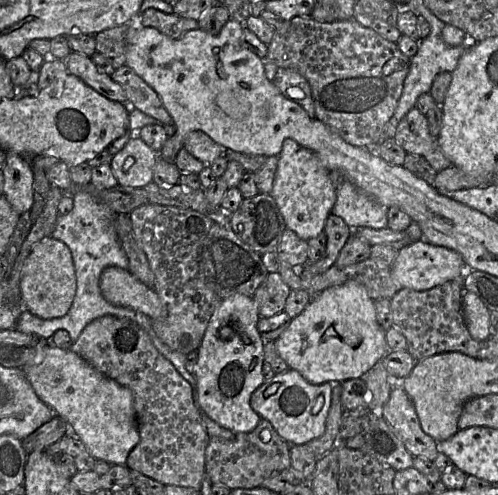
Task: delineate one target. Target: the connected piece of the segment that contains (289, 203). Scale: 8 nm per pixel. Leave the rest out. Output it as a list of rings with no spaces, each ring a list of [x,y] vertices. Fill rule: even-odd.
[[[291,138],[283,141],[271,195],[283,216],[286,228],[305,241],[323,232],[336,201],[336,189],[330,171],[313,151]]]

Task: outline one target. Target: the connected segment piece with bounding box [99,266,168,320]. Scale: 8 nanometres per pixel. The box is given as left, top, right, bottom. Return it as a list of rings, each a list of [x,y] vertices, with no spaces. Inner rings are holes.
[[[106,267],[101,273],[99,285],[105,300],[114,306],[142,312],[152,320],[167,317],[167,308],[158,294],[140,282],[128,269]]]

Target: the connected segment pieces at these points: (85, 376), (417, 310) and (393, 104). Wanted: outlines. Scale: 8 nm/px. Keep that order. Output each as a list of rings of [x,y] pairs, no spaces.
[[[39,339],[31,363],[27,363],[21,369],[39,399],[73,428],[76,437],[83,442],[92,457],[106,461],[110,465],[126,464],[129,453],[140,440],[133,394],[129,388],[104,376],[71,350],[56,347],[47,339]]]
[[[458,280],[426,291],[400,289],[391,298],[394,328],[407,341],[407,352],[416,361],[445,352],[460,352],[472,358],[478,356],[482,342],[472,338],[462,313],[463,289]]]
[[[310,16],[294,17],[284,21],[281,27],[276,29],[272,41],[268,44],[266,61],[303,75],[311,88],[315,118],[347,143],[367,147],[375,152],[385,139],[385,126],[395,112],[410,66],[410,59],[399,50],[396,43],[386,40],[355,19],[322,23]]]

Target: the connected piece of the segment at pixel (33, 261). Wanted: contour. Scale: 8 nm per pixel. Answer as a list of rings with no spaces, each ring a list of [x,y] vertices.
[[[45,237],[36,243],[21,268],[21,303],[27,311],[42,319],[66,315],[77,290],[73,257],[68,246],[60,240]]]

